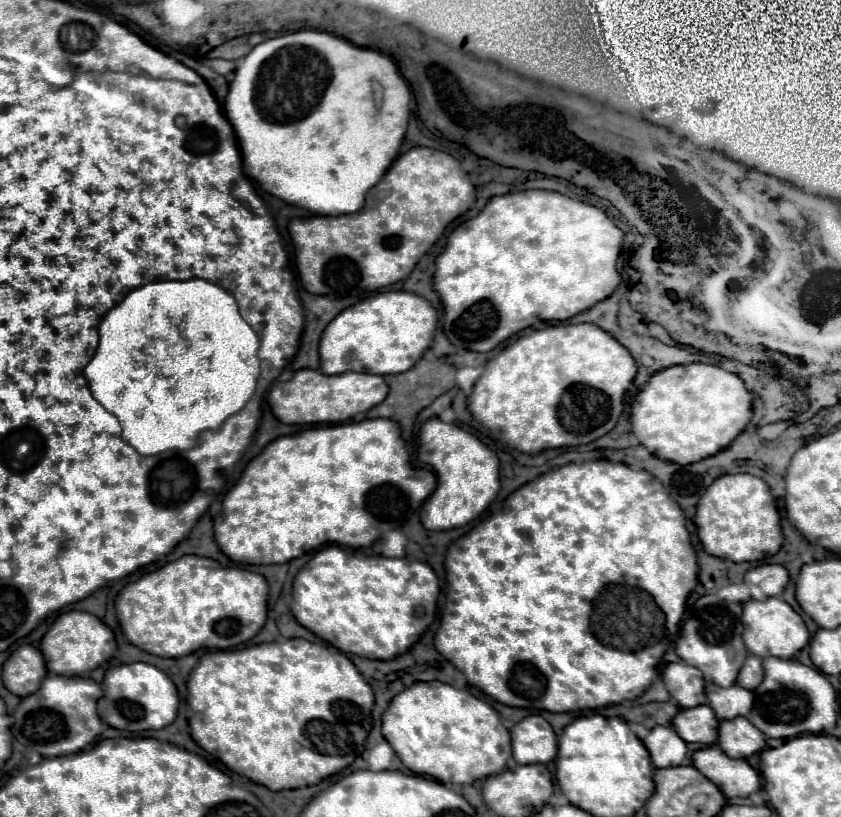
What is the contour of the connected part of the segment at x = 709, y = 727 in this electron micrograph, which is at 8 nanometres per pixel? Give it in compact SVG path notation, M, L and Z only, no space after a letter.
M708 705L680 709L672 721L672 727L688 743L712 745L718 739L718 719Z

